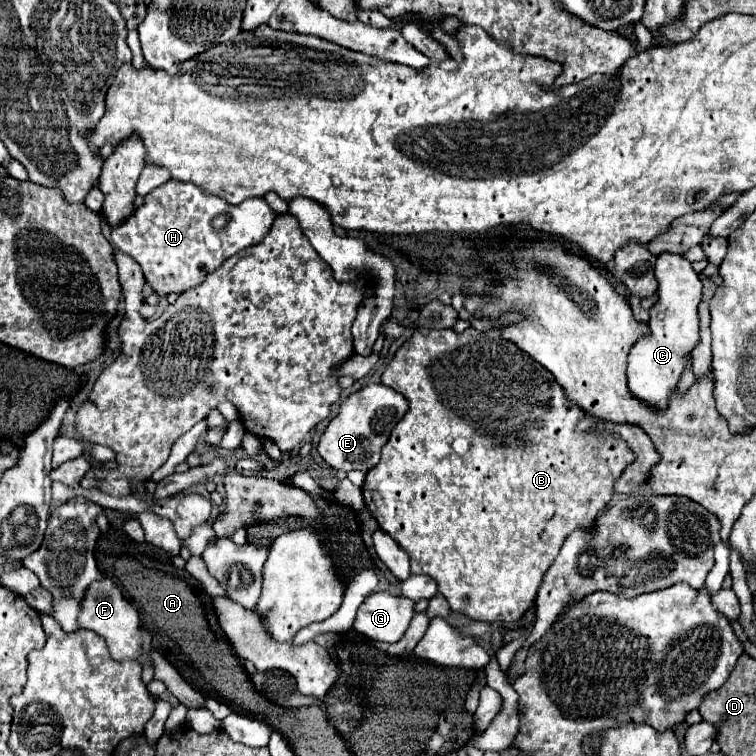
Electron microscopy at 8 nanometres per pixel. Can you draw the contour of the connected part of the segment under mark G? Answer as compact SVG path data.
M375 593L363 601L357 611L353 629L369 639L395 643L401 639L413 617L413 601L407 597L393 597L389 593Z

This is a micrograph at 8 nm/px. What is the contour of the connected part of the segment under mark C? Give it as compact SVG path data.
M661 253L655 263L655 277L659 281L657 303L651 307L649 333L639 337L629 353L629 393L647 407L663 411L677 383L687 369L687 355L699 343L699 303L703 299L703 285L691 263L683 255Z

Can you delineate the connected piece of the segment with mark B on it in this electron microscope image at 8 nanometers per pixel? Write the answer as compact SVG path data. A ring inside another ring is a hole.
M471 327L463 333L455 333L453 329L441 329L441 331L431 331L427 335L415 331L413 337L405 345L401 345L393 361L387 365L381 383L405 395L405 399L409 401L409 411L395 425L389 441L383 445L379 465L375 465L365 477L363 497L367 509L377 519L379 527L387 535L391 535L397 541L397 545L409 555L411 573L423 573L437 581L437 589L447 599L451 611L463 613L475 621L491 621L491 623L519 621L523 613L533 605L537 587L543 575L547 573L547 569L551 567L551 563L555 561L565 537L573 529L591 531L595 527L597 517L605 511L607 503L615 493L613 483L621 477L623 469L631 461L635 461L635 453L625 445L625 441L617 441L609 435L599 439L595 435L575 433L575 423L581 417L581 413L575 405L571 405L571 401L567 401L563 387L555 381L555 377L545 367L535 363L527 353L519 351L515 345L501 339L497 329L489 329L485 333Z

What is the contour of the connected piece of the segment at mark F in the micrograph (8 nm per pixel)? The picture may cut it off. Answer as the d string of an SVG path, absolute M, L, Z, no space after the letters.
M111 579L91 583L91 587L87 589L87 595L83 599L83 611L79 615L79 625L83 629L89 629L89 631L95 631L97 635L101 635L115 661L139 661L141 665L145 665L145 663L153 665L151 651L147 651L143 655L143 639L139 633L139 613L135 611L135 607L129 601L123 599L121 591L115 587L115 583Z

